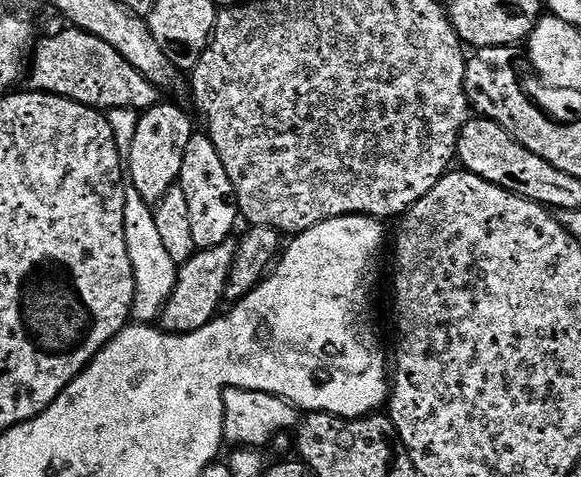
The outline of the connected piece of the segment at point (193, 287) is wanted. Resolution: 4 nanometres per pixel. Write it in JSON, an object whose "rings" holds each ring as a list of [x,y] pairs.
{"rings":[[[234,238],[221,241],[221,245],[196,250],[189,261],[178,268],[173,293],[163,307],[162,330],[173,335],[188,335],[201,329],[220,314],[219,303],[224,302],[223,293],[227,288],[229,269],[233,267],[233,257],[237,255],[237,242]]]}

